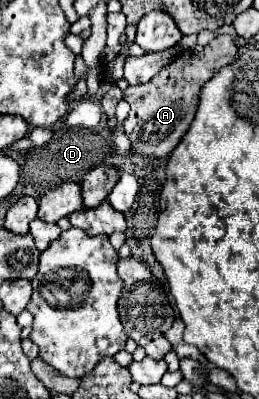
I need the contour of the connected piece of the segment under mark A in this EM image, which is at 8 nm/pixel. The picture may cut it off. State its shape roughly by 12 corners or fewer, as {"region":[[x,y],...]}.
{"region":[[227,34],[129,86],[133,152],[173,152],[199,92],[237,56]]}

